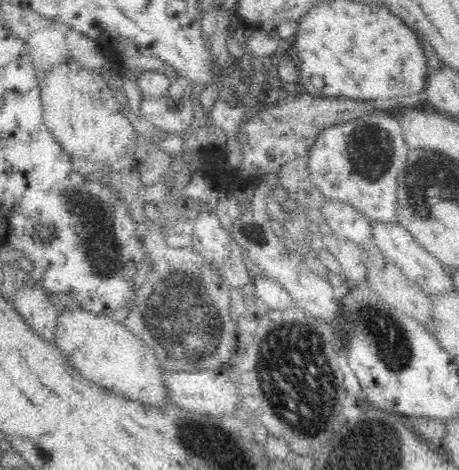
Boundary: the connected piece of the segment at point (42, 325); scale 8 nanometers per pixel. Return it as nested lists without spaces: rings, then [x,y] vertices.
[[[38,286],[22,287],[14,296],[12,305],[32,330],[55,344],[59,311],[43,289]]]

